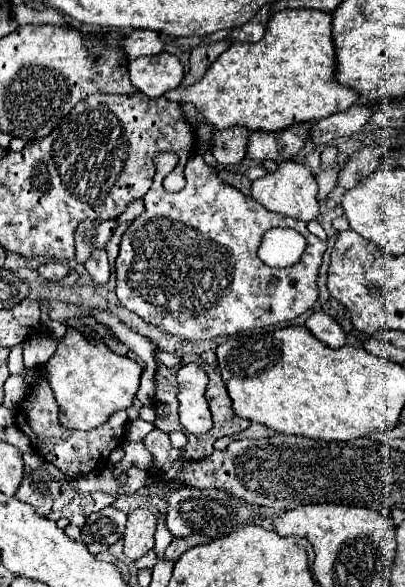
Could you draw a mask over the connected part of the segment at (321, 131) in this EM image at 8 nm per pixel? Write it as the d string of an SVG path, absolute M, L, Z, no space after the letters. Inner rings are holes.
M351 106L345 112L337 112L327 116L325 120L319 120L313 130L311 130L311 140L317 144L327 144L335 138L341 136L351 136L353 132L357 132L371 116L373 108L367 106Z

